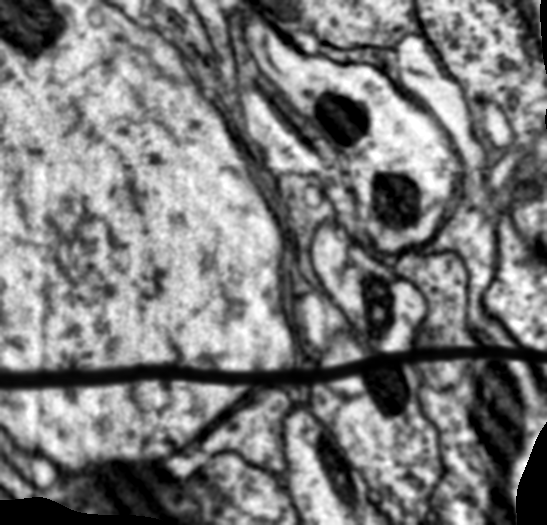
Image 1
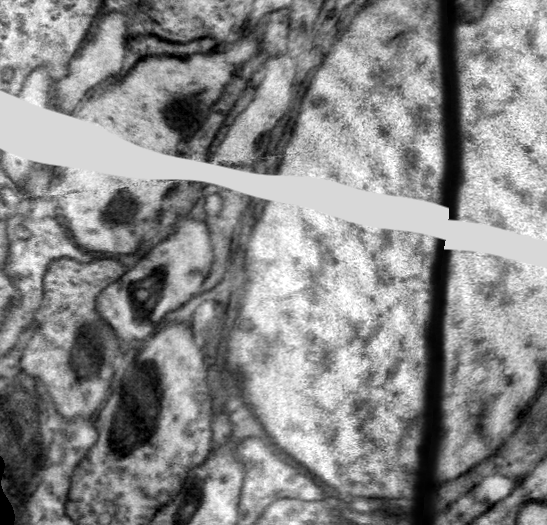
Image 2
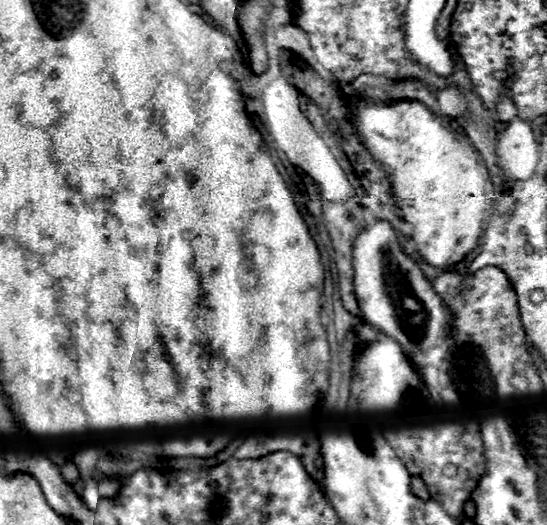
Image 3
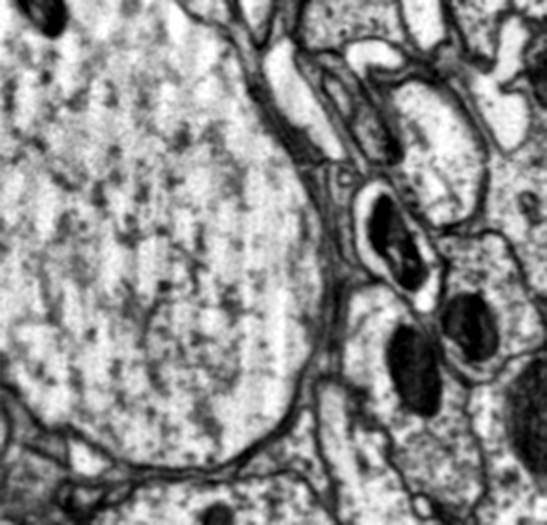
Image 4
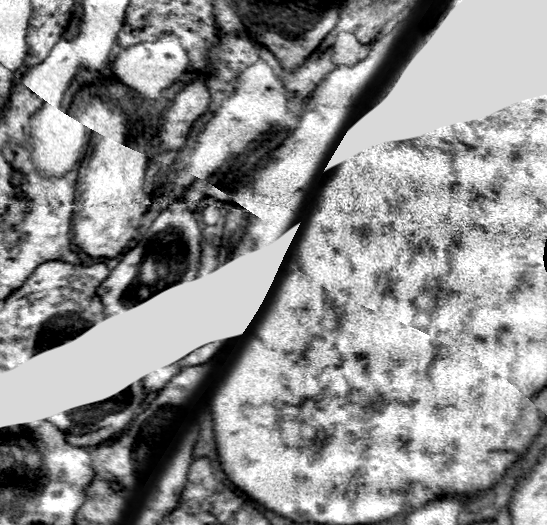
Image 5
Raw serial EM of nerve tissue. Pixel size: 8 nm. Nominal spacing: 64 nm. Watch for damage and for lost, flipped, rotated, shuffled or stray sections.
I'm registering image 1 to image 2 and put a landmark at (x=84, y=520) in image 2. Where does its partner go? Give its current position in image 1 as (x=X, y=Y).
(x=426, y=480)

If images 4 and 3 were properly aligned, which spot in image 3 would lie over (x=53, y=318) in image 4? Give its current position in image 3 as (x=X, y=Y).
(x=58, y=318)

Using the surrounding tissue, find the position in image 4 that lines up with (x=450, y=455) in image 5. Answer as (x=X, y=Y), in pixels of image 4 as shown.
(x=70, y=378)

